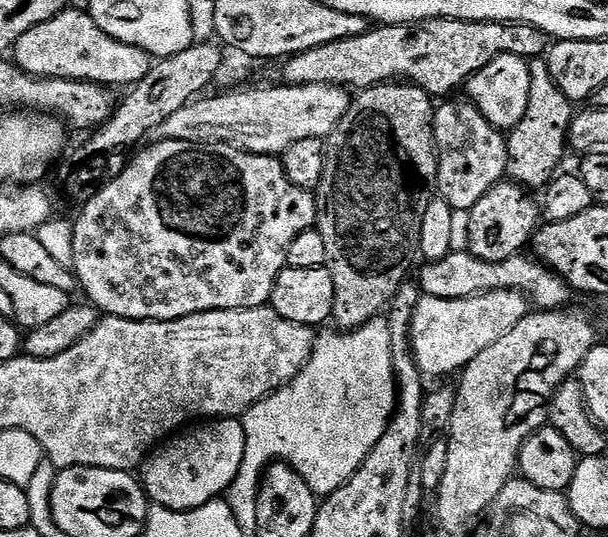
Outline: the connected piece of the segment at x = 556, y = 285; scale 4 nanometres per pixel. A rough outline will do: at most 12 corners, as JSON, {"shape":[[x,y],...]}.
{"shape":[[469,252],[423,265],[425,297],[517,290],[539,311],[567,305],[566,281],[533,257]]}

